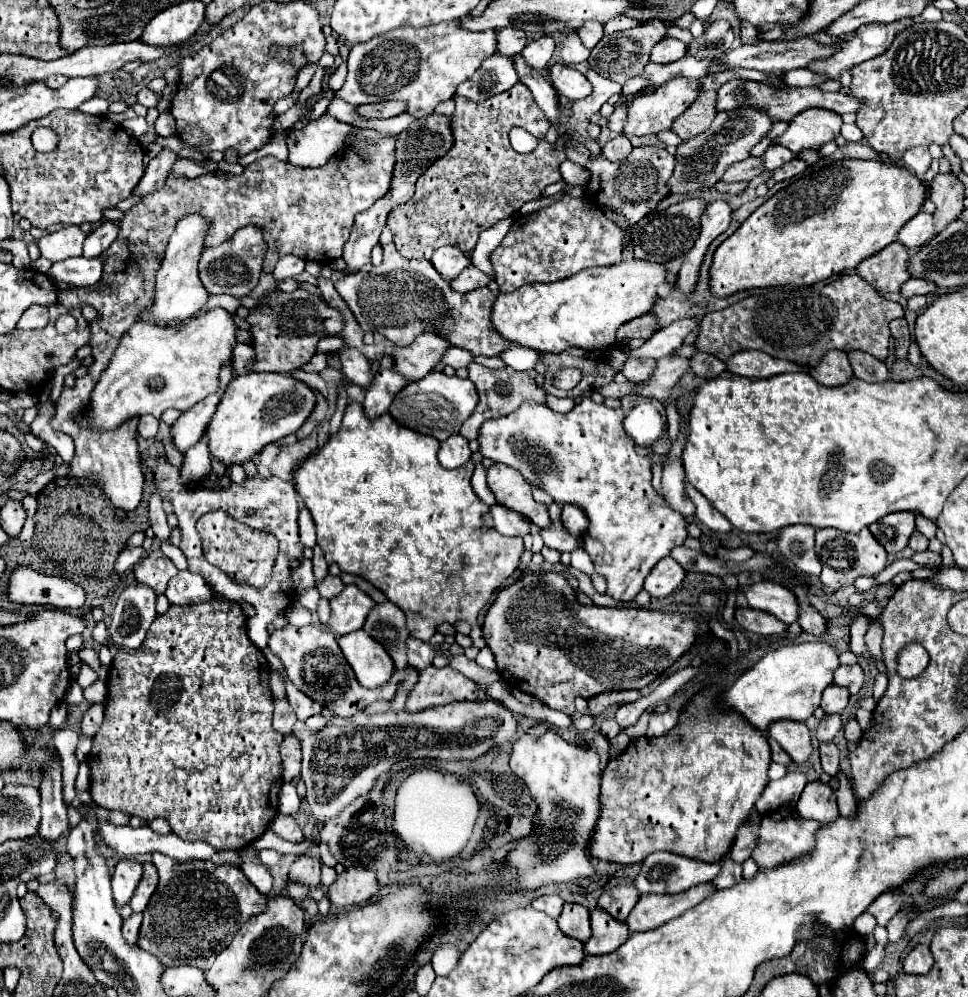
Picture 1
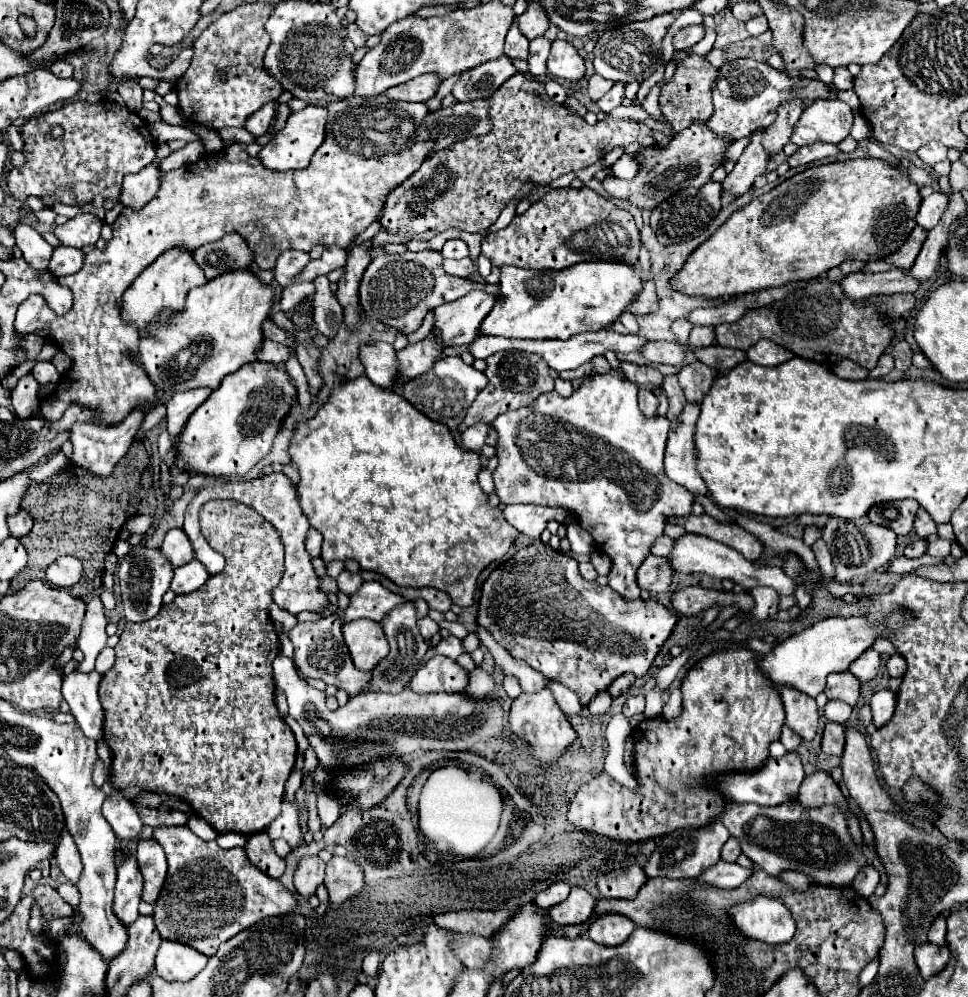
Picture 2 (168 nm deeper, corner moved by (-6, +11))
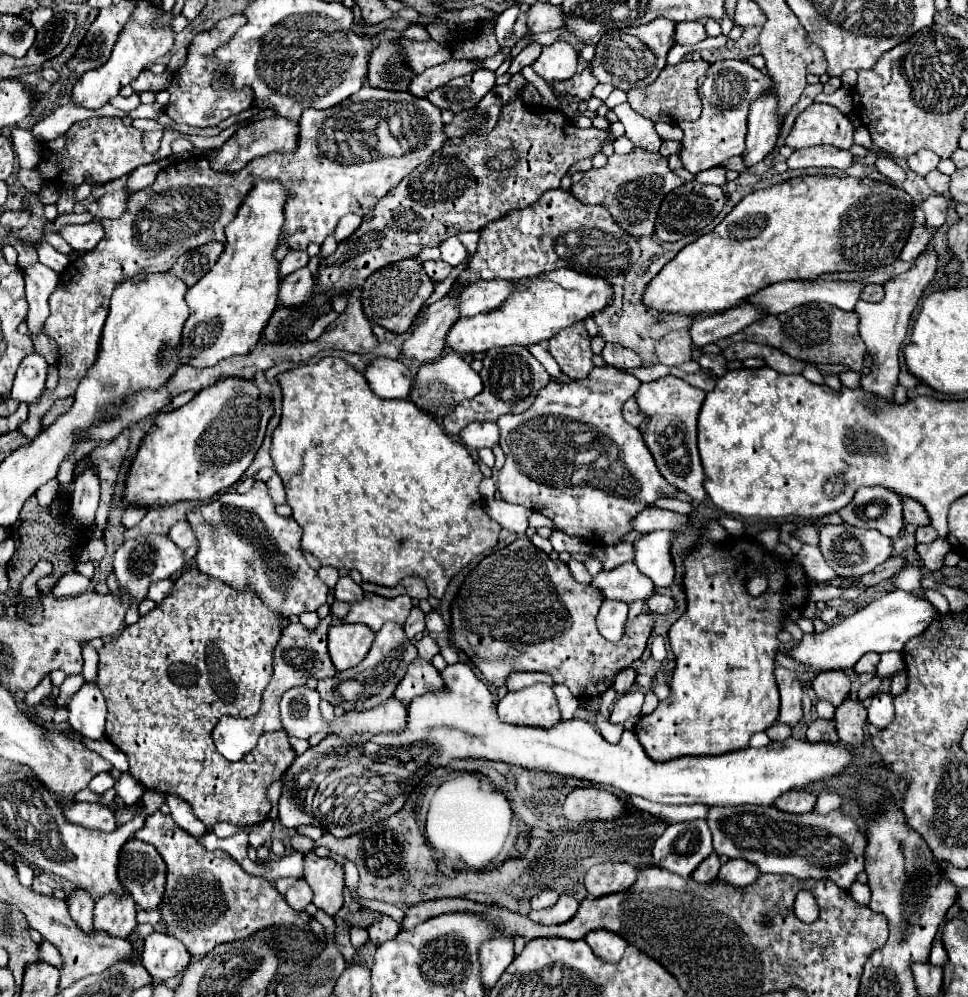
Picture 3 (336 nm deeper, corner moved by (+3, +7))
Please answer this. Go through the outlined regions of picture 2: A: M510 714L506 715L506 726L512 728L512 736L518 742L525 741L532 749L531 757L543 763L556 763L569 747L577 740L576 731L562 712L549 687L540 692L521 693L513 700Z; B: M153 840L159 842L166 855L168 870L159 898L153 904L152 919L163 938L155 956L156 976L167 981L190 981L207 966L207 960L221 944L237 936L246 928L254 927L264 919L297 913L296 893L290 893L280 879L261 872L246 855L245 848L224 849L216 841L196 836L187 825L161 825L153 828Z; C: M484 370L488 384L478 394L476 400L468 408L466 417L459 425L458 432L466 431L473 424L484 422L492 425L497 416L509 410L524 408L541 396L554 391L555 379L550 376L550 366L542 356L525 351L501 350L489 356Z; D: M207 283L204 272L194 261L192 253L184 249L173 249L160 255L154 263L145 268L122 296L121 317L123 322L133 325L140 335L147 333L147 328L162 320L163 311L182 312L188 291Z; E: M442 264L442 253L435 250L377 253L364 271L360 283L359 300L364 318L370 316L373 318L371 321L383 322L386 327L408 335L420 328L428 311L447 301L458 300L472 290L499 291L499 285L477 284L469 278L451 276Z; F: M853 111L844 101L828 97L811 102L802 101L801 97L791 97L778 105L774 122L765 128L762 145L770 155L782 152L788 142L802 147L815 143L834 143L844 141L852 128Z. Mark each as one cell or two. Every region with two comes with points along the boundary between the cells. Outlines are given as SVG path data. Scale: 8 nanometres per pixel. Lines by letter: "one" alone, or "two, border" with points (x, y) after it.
A: one
B: two, border (163, 939), (173, 939), (182, 943), (188, 943), (208, 957)
C: one
D: one
E: one
F: two, border (806, 102), (793, 127), (790, 136), (791, 140)

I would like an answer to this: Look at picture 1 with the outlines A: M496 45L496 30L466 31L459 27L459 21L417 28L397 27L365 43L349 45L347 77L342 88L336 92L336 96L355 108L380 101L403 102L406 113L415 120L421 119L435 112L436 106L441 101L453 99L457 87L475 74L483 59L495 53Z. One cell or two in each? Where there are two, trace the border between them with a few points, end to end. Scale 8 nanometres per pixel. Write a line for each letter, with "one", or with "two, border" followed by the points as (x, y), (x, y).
A: one

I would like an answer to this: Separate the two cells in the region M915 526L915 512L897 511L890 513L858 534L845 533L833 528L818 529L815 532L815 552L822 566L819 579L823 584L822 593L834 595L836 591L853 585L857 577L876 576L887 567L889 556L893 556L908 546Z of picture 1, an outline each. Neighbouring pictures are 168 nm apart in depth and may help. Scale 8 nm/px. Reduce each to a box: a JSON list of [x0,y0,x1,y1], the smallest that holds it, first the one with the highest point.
[[869,512,915,556],[815,527,889,595]]

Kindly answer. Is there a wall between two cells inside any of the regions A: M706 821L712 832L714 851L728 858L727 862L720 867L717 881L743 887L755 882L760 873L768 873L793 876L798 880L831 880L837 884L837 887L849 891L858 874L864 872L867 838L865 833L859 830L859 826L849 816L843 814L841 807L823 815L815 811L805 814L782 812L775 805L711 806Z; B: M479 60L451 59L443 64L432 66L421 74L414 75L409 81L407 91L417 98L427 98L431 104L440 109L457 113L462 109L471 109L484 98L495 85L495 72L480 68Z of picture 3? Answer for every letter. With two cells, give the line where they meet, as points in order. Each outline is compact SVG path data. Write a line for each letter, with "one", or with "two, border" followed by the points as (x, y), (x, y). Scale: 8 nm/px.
A: two, border (728, 859), (734, 857), (747, 859), (756, 866), (759, 873)
B: two, border (480, 68), (453, 77), (447, 83), (434, 88), (427, 97)

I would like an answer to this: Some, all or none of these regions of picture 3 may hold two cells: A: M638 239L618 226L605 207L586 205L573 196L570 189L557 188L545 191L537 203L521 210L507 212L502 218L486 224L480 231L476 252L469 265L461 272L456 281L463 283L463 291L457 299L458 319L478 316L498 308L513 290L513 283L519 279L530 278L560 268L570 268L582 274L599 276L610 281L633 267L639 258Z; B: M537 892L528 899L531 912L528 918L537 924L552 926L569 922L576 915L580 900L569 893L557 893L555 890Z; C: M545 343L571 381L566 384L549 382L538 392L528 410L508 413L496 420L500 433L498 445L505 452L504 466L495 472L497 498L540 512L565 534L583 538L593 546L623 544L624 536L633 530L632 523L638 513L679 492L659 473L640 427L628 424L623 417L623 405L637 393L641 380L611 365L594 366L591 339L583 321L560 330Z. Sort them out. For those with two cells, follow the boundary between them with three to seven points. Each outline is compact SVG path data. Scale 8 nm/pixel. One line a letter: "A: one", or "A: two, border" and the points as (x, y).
A: two, border (512, 281), (500, 278), (480, 279), (464, 285)
B: two, border (560, 894), (552, 905), (531, 910)
C: two, border (594, 366), (582, 379), (571, 380)

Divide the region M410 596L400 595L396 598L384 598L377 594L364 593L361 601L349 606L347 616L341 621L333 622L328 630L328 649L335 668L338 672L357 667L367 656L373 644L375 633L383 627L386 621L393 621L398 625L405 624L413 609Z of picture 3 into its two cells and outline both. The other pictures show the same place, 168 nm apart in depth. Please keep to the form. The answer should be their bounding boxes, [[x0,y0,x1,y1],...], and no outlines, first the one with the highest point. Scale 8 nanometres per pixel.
[[341,593,413,632],[328,622,375,671]]

